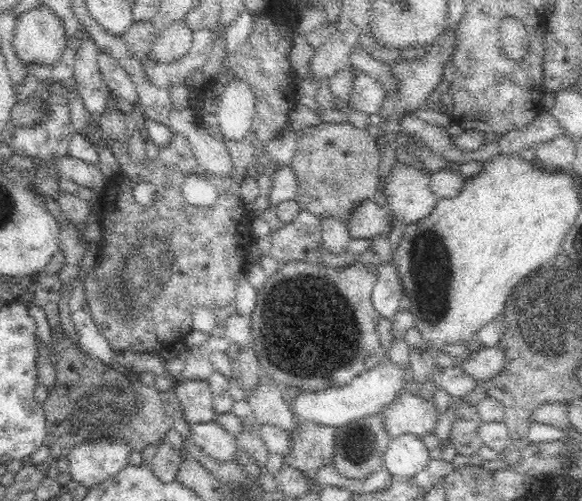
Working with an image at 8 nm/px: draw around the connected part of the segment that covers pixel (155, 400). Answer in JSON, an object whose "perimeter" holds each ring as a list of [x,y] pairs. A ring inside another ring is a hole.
{"perimeter":[[[62,333],[62,336],[57,340],[57,336],[52,334],[53,337],[53,349],[56,357],[56,366],[54,367],[56,373],[56,382],[52,387],[52,390],[48,393],[47,399],[44,404],[42,404],[42,408],[44,409],[44,414],[46,417],[46,428],[47,435],[45,440],[45,445],[48,445],[51,448],[52,457],[68,457],[71,453],[71,450],[80,443],[91,441],[93,439],[99,439],[99,437],[113,437],[116,435],[117,437],[122,437],[126,439],[131,446],[132,451],[142,452],[146,450],[150,445],[155,443],[160,443],[165,439],[165,435],[173,429],[173,418],[172,413],[175,411],[175,404],[171,402],[170,392],[157,392],[154,390],[154,386],[145,386],[140,380],[140,372],[137,372],[135,369],[126,369],[120,368],[117,365],[113,366],[105,366],[101,364],[101,362],[97,362],[89,356],[86,356],[83,352],[81,352],[80,348],[73,346],[73,343],[65,336],[65,333]]]}

